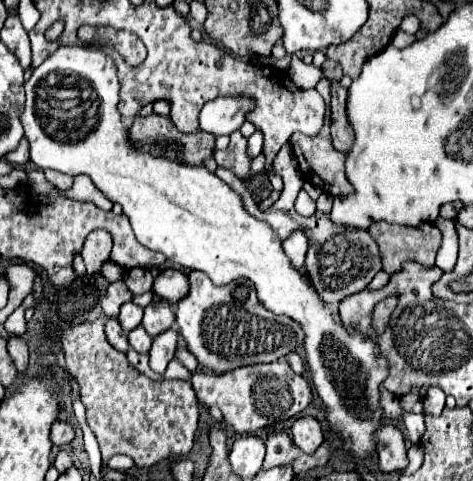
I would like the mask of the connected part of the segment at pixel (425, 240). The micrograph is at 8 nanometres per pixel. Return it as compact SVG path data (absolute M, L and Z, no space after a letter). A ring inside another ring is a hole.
M372 221L368 233L378 243L382 267L390 275L400 271L406 259L416 259L418 263L432 267L442 239L440 229L428 221L418 227Z

